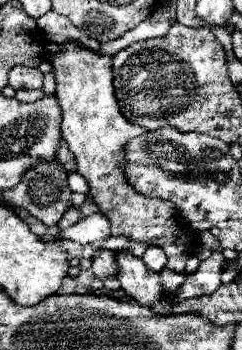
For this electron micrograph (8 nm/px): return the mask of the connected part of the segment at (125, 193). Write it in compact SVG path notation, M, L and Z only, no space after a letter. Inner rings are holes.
M66 41L58 45L50 63L56 77L56 99L62 109L62 139L78 161L78 173L90 183L90 197L98 203L100 211L108 215L112 235L128 235L134 241L162 247L168 255L166 265L176 273L184 273L186 259L194 249L192 243L198 243L198 237L194 239L178 227L174 209L170 209L166 201L142 197L124 181L122 149L132 137L146 133L146 129L130 125L120 115L112 87L112 55L100 55L78 41Z

